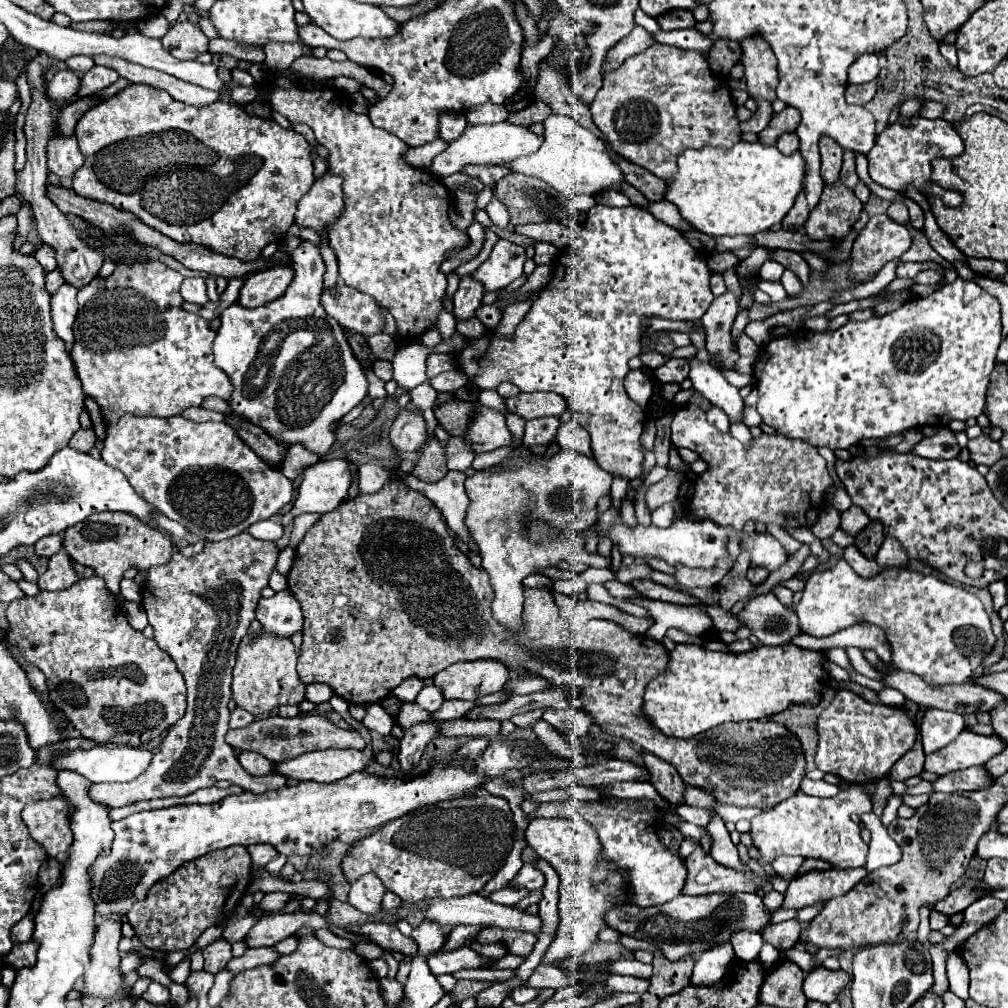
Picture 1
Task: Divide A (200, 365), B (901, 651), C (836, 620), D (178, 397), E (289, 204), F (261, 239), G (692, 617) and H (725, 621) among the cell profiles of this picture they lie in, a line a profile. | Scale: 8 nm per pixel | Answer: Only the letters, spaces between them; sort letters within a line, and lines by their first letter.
A D
B C
E F
G
H

